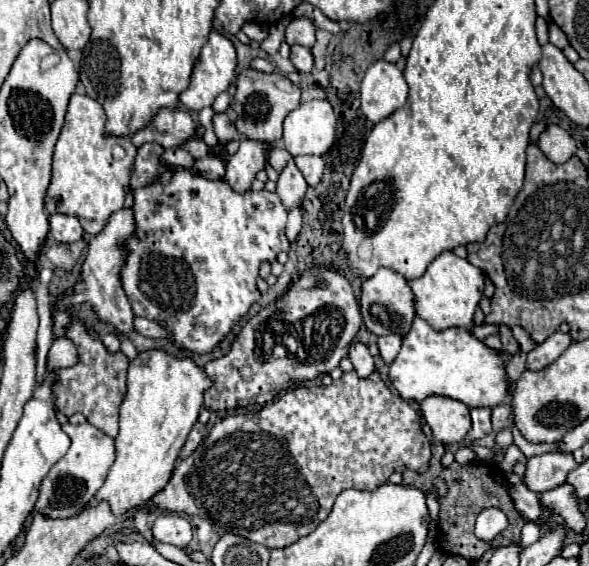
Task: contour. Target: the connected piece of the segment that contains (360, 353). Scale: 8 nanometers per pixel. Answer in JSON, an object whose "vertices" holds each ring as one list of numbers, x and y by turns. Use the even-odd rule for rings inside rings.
{"vertices":[[353,343,349,347,349,359,351,359,359,377,369,377,375,371,373,355,369,353,367,345,363,345,363,343]]}

